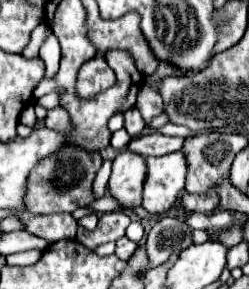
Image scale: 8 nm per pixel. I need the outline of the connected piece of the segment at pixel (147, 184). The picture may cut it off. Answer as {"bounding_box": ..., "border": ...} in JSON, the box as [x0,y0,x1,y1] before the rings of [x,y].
{"bounding_box":[142,151,186,213],"border":[[[182,151],[146,159],[142,207],[148,213],[168,213],[180,201],[180,195],[184,191],[184,179],[186,163]]]}

